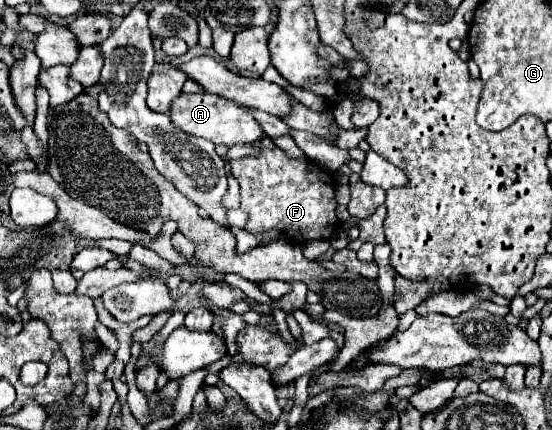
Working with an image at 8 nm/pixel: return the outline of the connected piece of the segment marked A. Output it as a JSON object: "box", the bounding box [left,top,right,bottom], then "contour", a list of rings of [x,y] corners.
{"box":[171,93,263,147],"contour":[[[183,93],[179,95],[171,105],[171,121],[175,127],[183,129],[189,135],[203,137],[211,143],[223,143],[227,147],[237,143],[253,143],[263,139],[263,129],[253,117],[253,111],[249,107],[231,103],[223,97],[217,97],[213,93]]]}

